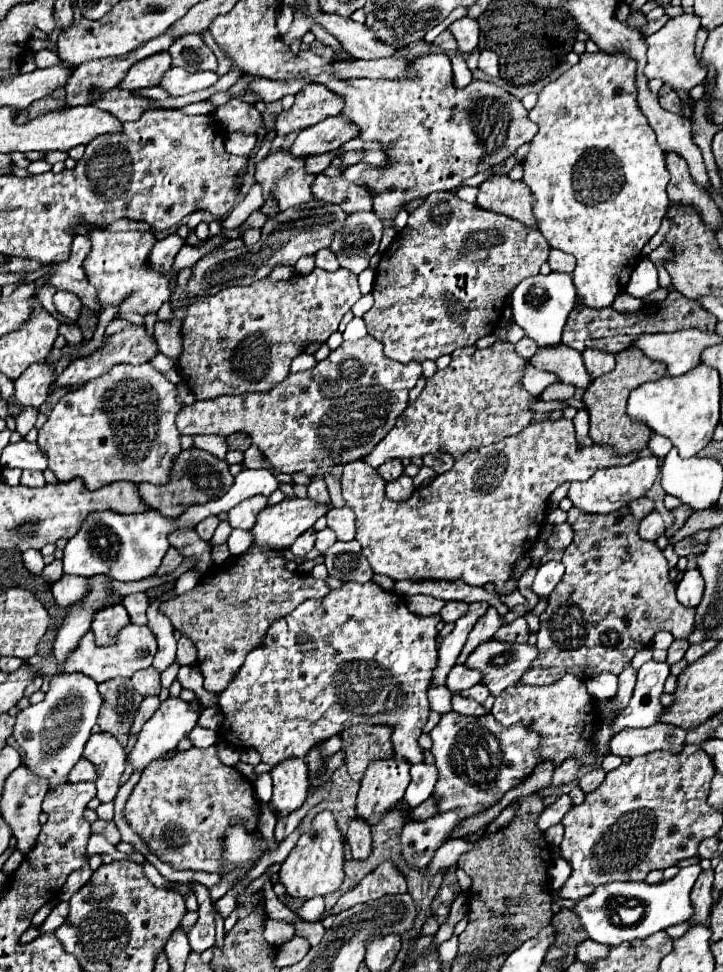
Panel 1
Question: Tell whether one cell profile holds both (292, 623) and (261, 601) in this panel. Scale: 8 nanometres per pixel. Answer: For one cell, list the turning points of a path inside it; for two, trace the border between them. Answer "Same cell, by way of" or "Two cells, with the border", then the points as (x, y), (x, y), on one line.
Two cells, with the border (257, 647), (266, 636), (270, 625), (274, 621), (285, 617), (289, 612), (294, 611), (300, 603), (304, 603), (304, 601), (320, 600), (323, 598)

